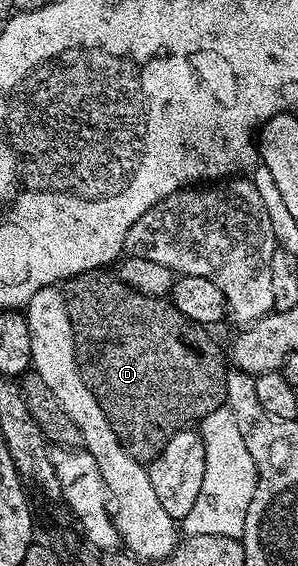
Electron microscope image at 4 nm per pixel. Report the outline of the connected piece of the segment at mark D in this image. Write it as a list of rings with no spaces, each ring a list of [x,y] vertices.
[[[91,271],[71,277],[69,281],[65,282],[64,292],[68,307],[68,319],[72,319],[74,350],[76,351],[76,363],[80,375],[92,391],[96,403],[100,403],[100,411],[104,411],[108,423],[112,423],[112,431],[116,431],[116,439],[120,439],[124,451],[128,451],[128,455],[132,455],[132,459],[143,463],[154,461],[156,455],[160,455],[160,451],[164,451],[164,447],[168,447],[168,439],[172,439],[172,435],[176,435],[182,429],[191,428],[195,423],[200,423],[205,417],[212,415],[212,411],[226,405],[228,357],[223,346],[221,349],[214,342],[214,337],[210,334],[212,332],[207,326],[199,325],[192,319],[186,318],[169,300],[138,293],[132,287],[126,286],[119,277],[110,271]]]

